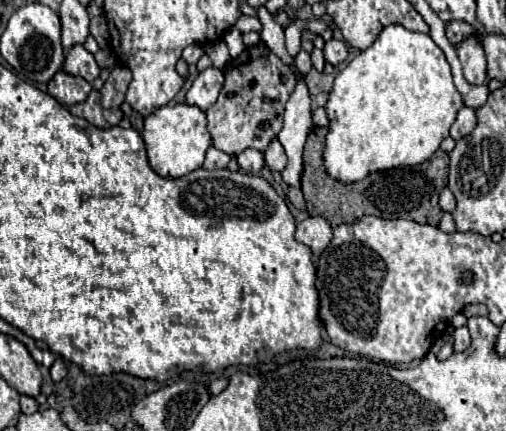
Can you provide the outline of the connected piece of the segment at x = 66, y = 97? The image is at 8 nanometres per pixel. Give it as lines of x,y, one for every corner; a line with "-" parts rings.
59,70
49,80
47,92
51,96
55,96
55,100
59,100
59,104
71,106
71,104
79,104
87,98
87,94
91,92
91,84
85,82
83,78
77,78
77,76
71,76
71,74

